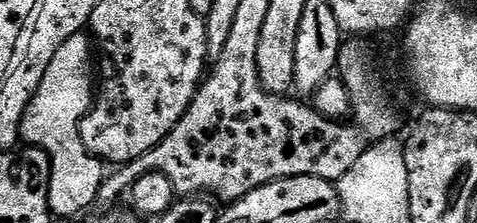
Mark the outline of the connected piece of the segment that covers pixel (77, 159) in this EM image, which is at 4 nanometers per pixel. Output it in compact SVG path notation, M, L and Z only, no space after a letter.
M79 33L68 37L60 49L56 49L56 57L52 57L52 65L48 65L48 73L44 73L44 81L34 90L32 101L22 118L20 139L23 144L39 147L50 156L50 198L62 203L79 203L82 207L95 206L98 203L98 190L102 188L104 164L101 159L90 155L84 149L84 141L80 141L80 125L82 118L94 105L95 84L90 83L90 51L92 55L92 39L89 34Z

